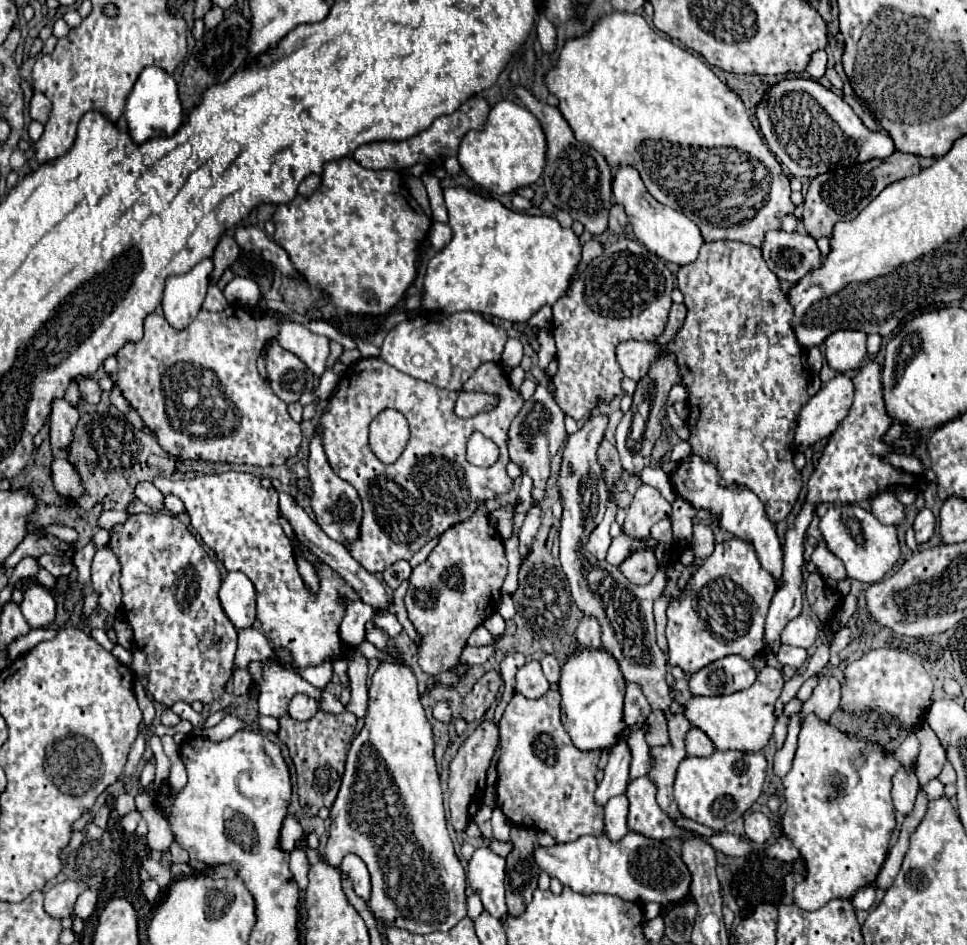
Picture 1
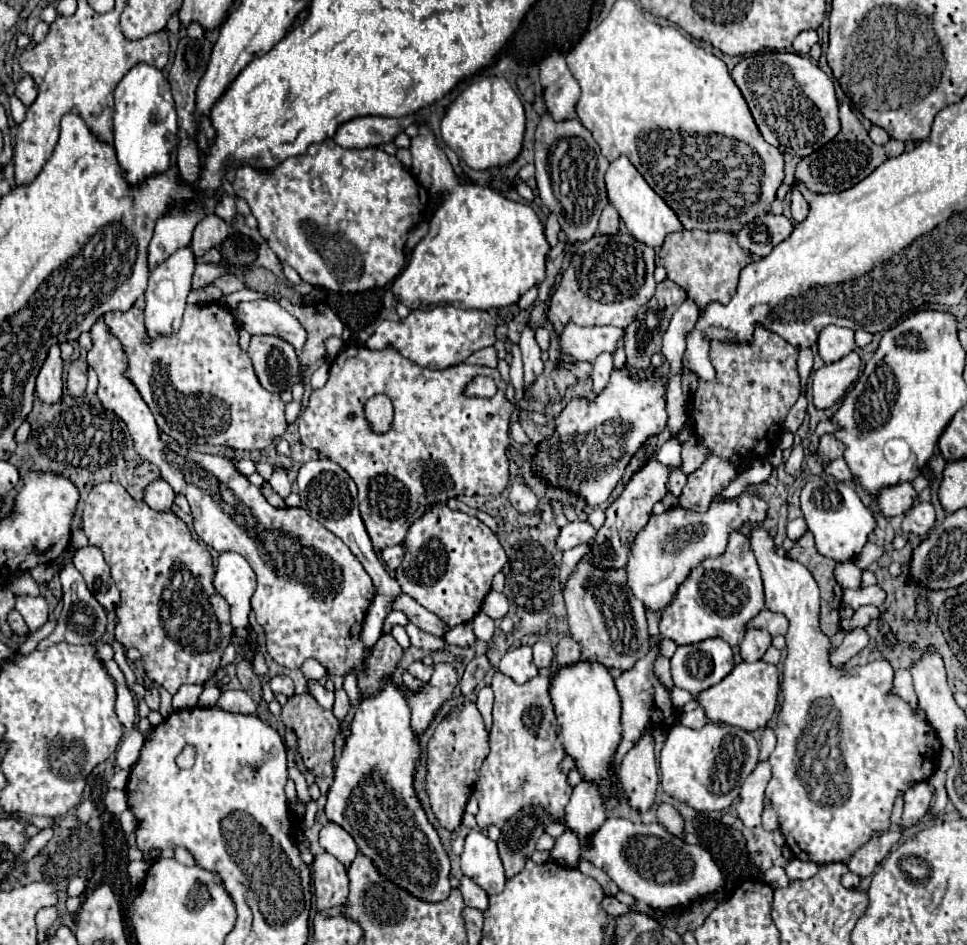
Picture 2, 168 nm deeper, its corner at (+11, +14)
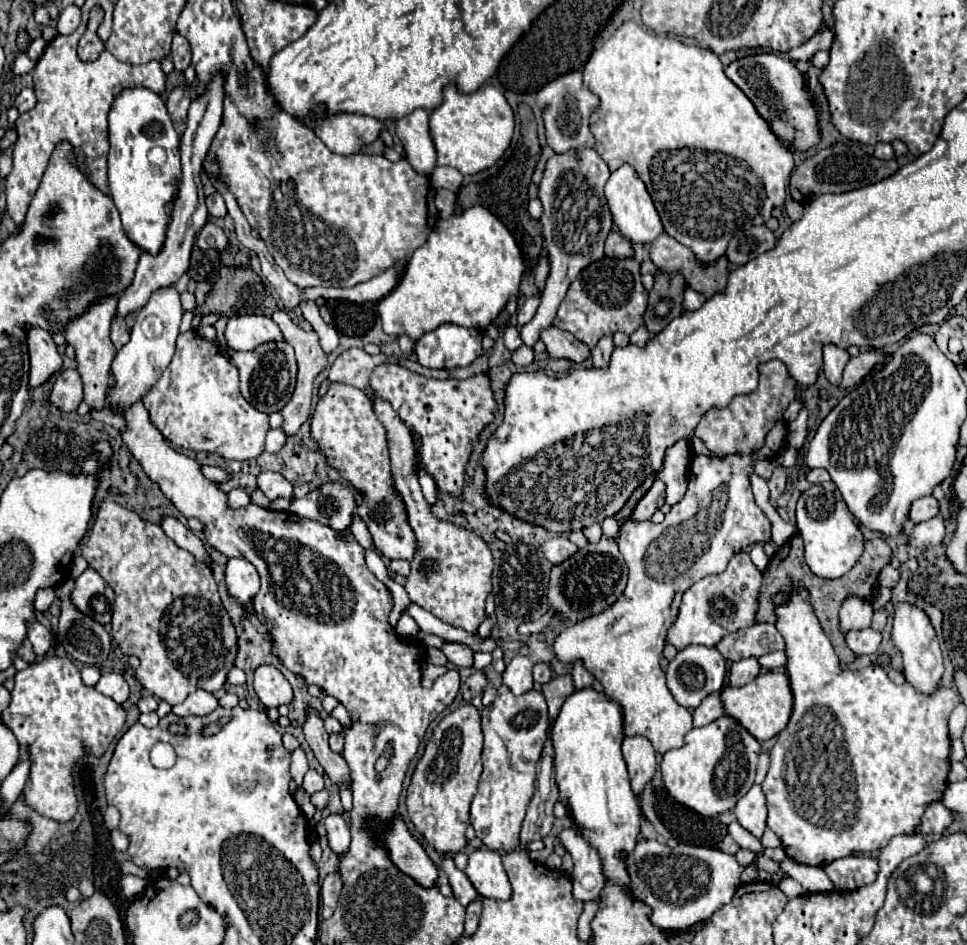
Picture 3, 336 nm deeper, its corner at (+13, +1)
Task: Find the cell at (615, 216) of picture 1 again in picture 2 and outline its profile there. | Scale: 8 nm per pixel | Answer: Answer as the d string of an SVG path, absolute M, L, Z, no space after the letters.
M608 203L608 205L604 207L604 213L600 215L598 231L604 233L604 235L614 235L614 233L618 233L618 223L620 223L618 211Z

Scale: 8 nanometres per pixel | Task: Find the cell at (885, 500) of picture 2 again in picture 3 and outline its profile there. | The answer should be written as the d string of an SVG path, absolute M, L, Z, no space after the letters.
M924 496L924 498L920 498L912 504L910 520L918 524L918 522L924 522L924 520L936 518L938 512L940 512L940 502L934 496Z

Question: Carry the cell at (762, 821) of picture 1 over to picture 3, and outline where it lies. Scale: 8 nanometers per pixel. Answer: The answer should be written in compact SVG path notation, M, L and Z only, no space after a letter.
M754 784L748 790L748 794L738 800L734 812L736 812L738 822L748 832L752 832L756 838L762 838L766 830L766 798L758 784Z

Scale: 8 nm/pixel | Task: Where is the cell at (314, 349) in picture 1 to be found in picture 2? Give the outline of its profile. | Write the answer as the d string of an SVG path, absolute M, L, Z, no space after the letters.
M276 301L238 303L234 315L238 325L250 335L276 335L288 341L296 351L304 349L304 341L308 339L306 329Z

